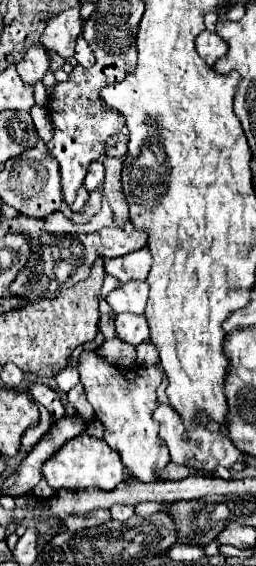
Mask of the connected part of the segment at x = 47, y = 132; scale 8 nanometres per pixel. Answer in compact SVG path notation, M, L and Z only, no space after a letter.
M33 106L33 108L31 108L31 116L33 116L33 122L35 122L35 128L37 128L39 138L41 138L43 142L51 140L51 138L53 138L53 126L51 126L51 118L49 118L47 108Z

